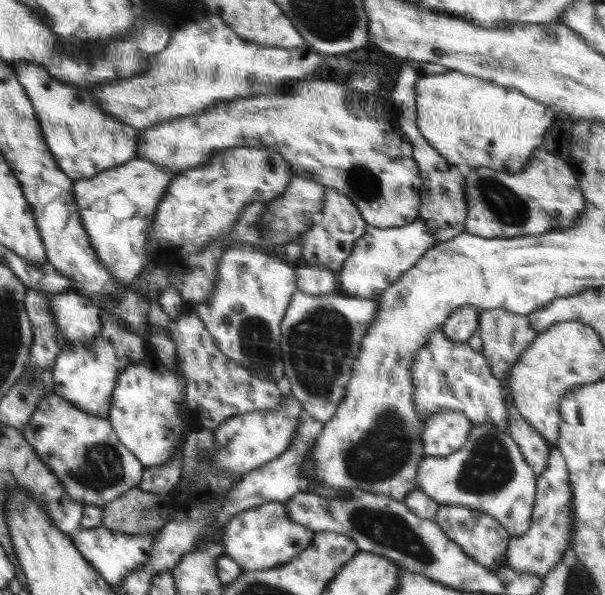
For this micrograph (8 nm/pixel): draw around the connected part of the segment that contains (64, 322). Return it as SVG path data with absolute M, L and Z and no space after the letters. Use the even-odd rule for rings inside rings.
M75 291L48 293L53 325L62 337L68 341L83 344L93 341L101 329L100 314L102 311L86 297Z

